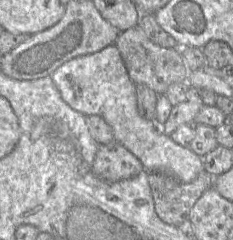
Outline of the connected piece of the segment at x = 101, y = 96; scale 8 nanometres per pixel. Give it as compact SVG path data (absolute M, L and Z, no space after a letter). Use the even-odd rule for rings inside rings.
M114 44L88 55L73 58L51 75L62 100L84 116L101 116L112 128L114 140L135 155L147 172L158 172L190 183L204 170L203 158L173 141L155 120L141 117L137 109L136 85L130 79Z

